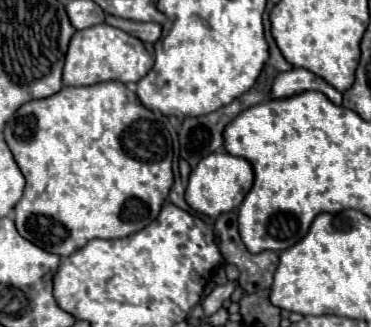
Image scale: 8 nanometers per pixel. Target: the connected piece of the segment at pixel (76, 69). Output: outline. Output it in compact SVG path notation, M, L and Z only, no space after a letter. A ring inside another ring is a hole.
M97 24L85 30L77 30L69 42L63 68L65 86L91 86L93 82L117 80L117 82L137 82L153 68L153 56L143 48L143 44L129 36L127 32L113 28L109 24Z

